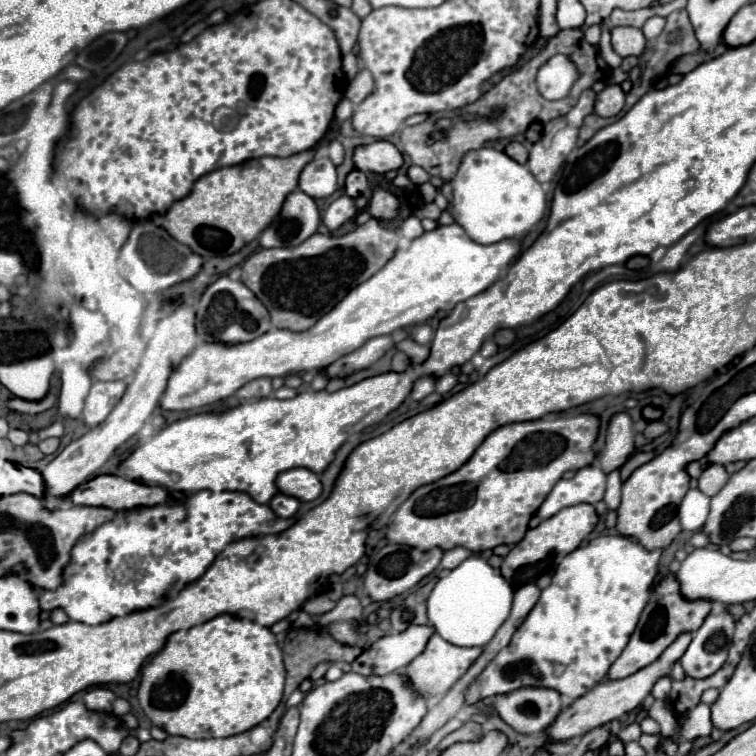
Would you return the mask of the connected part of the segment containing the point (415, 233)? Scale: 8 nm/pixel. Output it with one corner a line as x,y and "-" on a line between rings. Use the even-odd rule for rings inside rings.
408,217
404,223
402,223
402,227
400,227
400,235
402,237
406,237
408,241
412,241
412,239
416,239
416,237
420,237
424,233
424,229
422,229
422,223
420,223
420,219
418,217

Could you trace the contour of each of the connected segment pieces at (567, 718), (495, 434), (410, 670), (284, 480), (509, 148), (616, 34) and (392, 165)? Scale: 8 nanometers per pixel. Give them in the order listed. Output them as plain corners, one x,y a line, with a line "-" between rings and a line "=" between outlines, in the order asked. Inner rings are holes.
682,633
662,655
660,659
656,659
652,665
636,671
634,675
628,675
624,679
604,679
600,681
598,685
594,685
592,689
588,689
582,697
578,697
576,701
572,701
568,707
564,707
560,711
560,715
554,719
554,723
546,729
546,735
552,739
552,741
568,741
568,739
574,739
574,737
582,737
584,733
588,733
590,729
594,727
600,727
600,725
606,725
610,723
612,719
636,709
638,705
642,705
644,697
652,691
652,685
656,683
656,679
664,677
664,675
670,675
670,669
672,669
672,663
676,659
682,657
682,653
686,651
690,643
690,633
=
576,415
576,417
540,417
534,421
510,423
492,431
474,455
454,473
418,487
392,515
392,521
386,527
386,539
390,543
410,545
420,551
432,547
452,549
466,547
470,551
494,549
496,545
516,545
526,529
532,515
538,511
542,501
548,497
556,481
570,469
582,469
594,461
592,443
598,435
598,417
596,415
=
434,633
430,637
430,641
426,643
426,649
414,659
410,661
410,665
406,665
404,669
400,669
400,673
408,679
408,685
414,689
414,693
418,693
424,699
432,699
432,697
442,697
464,673
466,669
476,661
476,657
482,651
478,647
474,649
466,649
466,647
456,647
448,641
444,641
438,633
=
298,467
298,469
288,469
278,475
276,479
278,491
284,495
292,495
302,501
314,501
322,493
322,483
316,473
310,469
=
512,141
512,143
506,145
504,151
506,151
508,157
512,157
514,161
518,161
518,163
522,163
522,165
528,161
528,149
526,149
524,143
516,143
516,141
=
612,27
610,37
612,37
612,49
620,57
640,55
646,47
646,39
642,31
636,27
=
374,141
356,147
352,161
364,173
388,173
402,165
402,153
390,141

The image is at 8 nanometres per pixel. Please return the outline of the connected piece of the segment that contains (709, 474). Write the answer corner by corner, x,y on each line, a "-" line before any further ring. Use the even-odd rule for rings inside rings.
708,465
708,467
702,471
700,479
698,479
698,489
700,489
704,495
712,497
714,493
718,493
718,491
722,489
722,485
726,483
726,479
728,479
728,473
726,473
724,465

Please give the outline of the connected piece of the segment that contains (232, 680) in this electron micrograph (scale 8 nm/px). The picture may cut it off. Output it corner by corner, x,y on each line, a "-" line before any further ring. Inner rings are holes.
226,613
192,629
172,633
166,645
142,667
138,701
146,717
168,735
182,735
190,739
230,737
244,733
268,719
282,699
284,675
282,651
274,633
254,621

